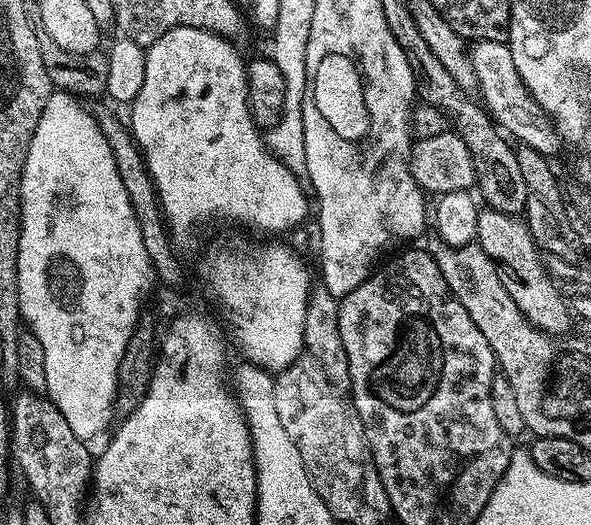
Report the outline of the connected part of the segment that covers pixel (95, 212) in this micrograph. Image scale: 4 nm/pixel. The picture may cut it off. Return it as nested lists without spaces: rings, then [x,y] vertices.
[[[54,92],[43,108],[43,116],[39,116],[39,124],[35,124],[35,136],[31,136],[31,148],[27,148],[27,164],[23,168],[21,181],[21,235],[19,236],[19,308],[21,321],[35,336],[39,336],[39,344],[43,344],[43,352],[47,359],[47,384],[45,390],[50,401],[63,414],[63,419],[71,426],[71,431],[82,440],[90,440],[105,430],[109,417],[115,414],[114,406],[117,396],[117,369],[119,360],[127,348],[127,340],[137,326],[137,315],[143,309],[141,289],[145,281],[151,278],[151,267],[147,248],[143,248],[143,236],[139,236],[139,224],[135,220],[135,212],[131,208],[131,200],[127,200],[127,192],[123,184],[117,180],[115,156],[111,156],[111,144],[103,136],[96,120],[88,109],[83,110],[72,95]]]

